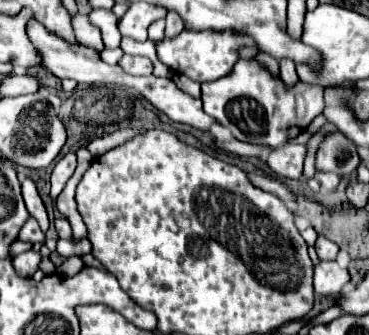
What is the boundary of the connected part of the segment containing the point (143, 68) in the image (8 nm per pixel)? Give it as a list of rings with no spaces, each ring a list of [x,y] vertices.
[[[123,55],[119,61],[119,67],[129,75],[151,75],[151,71],[153,71],[153,65],[149,59],[131,57],[131,55]]]

